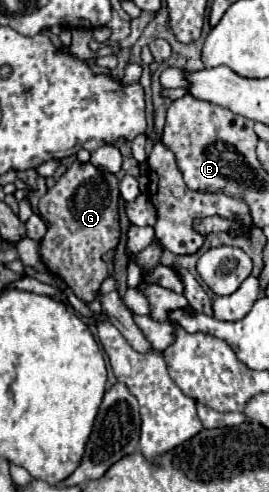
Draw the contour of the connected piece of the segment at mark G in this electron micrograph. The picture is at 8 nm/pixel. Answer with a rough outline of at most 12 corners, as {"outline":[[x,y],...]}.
{"outline":[[73,162],[39,202],[41,262],[83,302],[121,238],[117,176]]}

